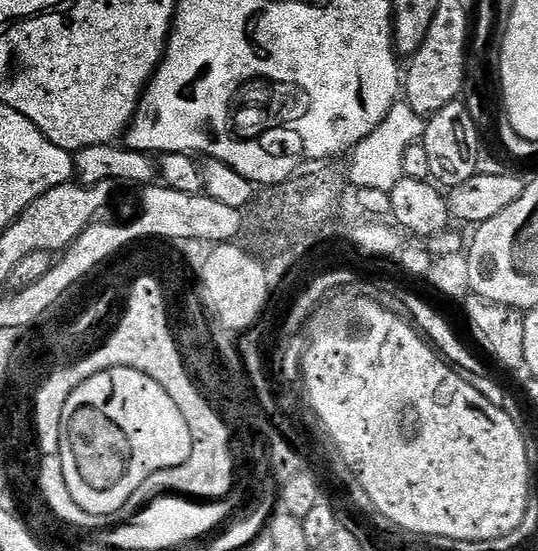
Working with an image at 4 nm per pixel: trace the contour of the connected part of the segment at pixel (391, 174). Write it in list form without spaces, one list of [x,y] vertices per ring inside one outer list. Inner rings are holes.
[[[404,100],[395,103],[392,110],[388,112],[387,118],[384,118],[384,122],[368,138],[364,138],[358,143],[356,152],[349,157],[348,174],[354,184],[353,187],[355,189],[377,188],[390,193],[396,183],[404,178],[404,150],[408,150],[408,146],[421,141],[425,132],[425,117],[416,114]]]

